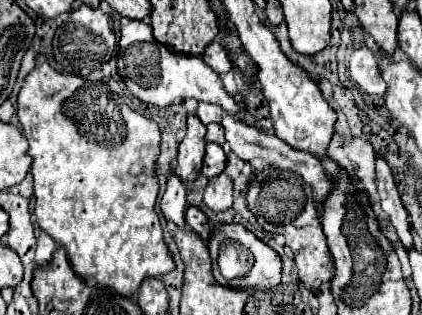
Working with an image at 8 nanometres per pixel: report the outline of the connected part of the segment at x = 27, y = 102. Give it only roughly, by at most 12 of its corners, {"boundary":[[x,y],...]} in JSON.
{"boundary":[[43,54],[37,224],[127,298],[175,264],[157,122]]}

